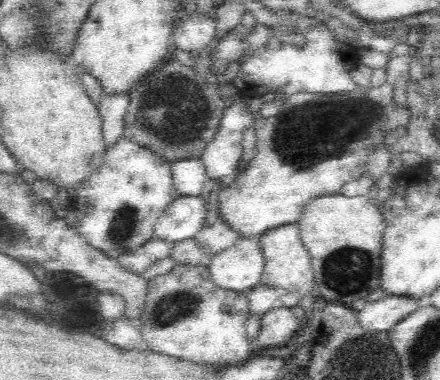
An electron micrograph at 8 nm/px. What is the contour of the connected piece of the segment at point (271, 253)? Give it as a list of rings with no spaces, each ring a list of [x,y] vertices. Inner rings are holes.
[[[297,223],[268,229],[261,235],[259,245],[265,258],[260,283],[265,284],[270,288],[276,288],[276,290],[295,292],[299,296],[298,305],[301,306],[307,313],[311,312],[314,308],[314,302],[318,301],[319,297],[315,286],[315,274],[311,267],[311,258],[307,249],[301,242]]]

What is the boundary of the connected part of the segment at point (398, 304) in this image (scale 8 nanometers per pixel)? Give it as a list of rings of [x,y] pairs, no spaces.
[[[385,294],[380,300],[368,301],[364,308],[357,310],[357,319],[367,331],[387,332],[418,307],[418,300]]]

